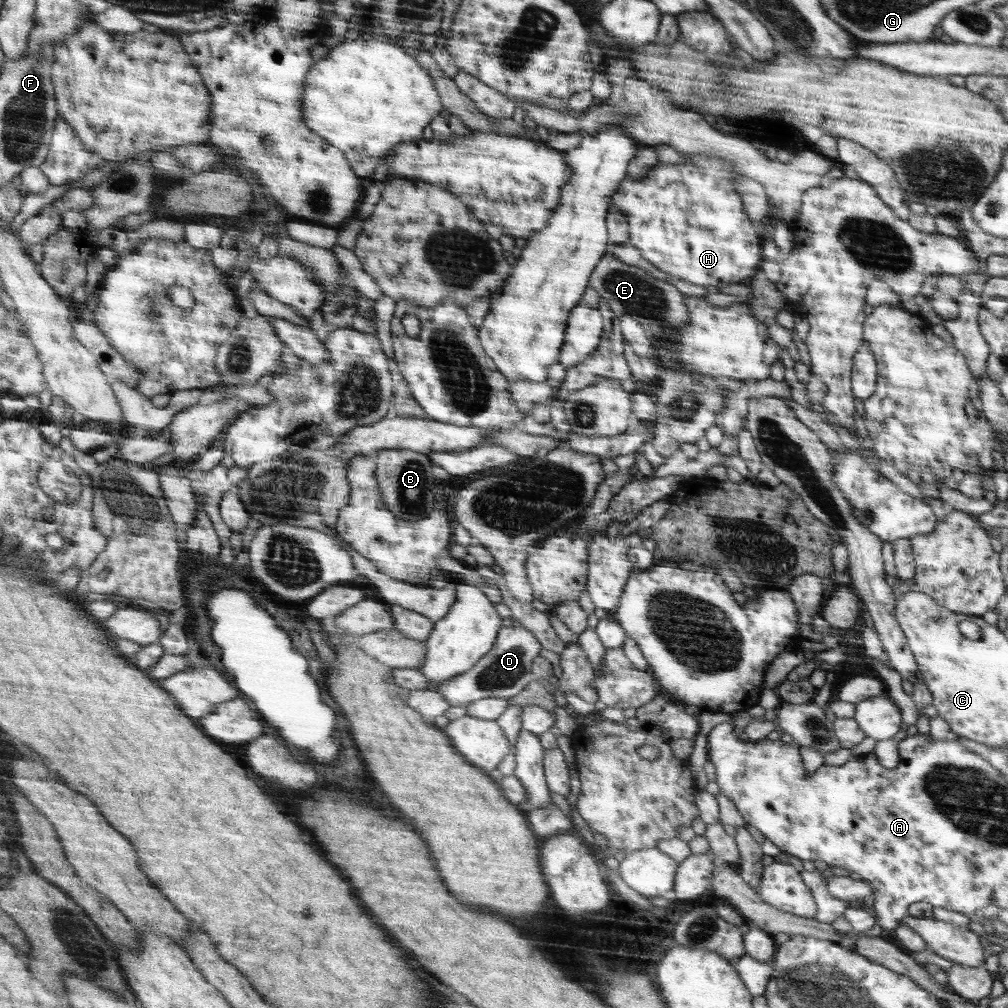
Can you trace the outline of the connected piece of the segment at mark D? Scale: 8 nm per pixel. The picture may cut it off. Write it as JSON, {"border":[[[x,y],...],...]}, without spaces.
{"border":[[[524,626],[502,627],[497,634],[496,644],[472,669],[450,681],[444,681],[437,691],[451,706],[466,706],[482,698],[509,699],[535,680],[532,666],[541,649],[536,635]]]}

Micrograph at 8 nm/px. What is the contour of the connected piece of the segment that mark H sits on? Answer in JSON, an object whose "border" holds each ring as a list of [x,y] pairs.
{"border":[[[683,153],[681,156],[686,158],[682,165],[665,165],[659,161],[645,178],[626,176],[612,195],[610,209],[617,206],[628,219],[628,241],[662,272],[698,286],[719,287],[750,278],[762,260],[760,242],[754,226],[746,218],[740,194],[734,192],[734,172],[726,166],[728,162],[717,156]]]}

